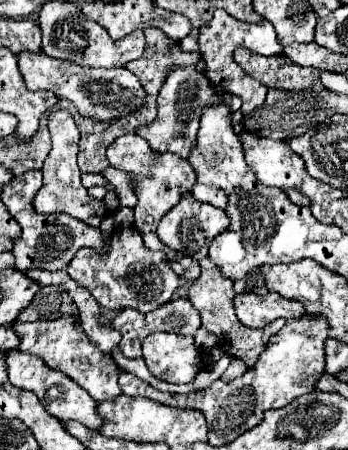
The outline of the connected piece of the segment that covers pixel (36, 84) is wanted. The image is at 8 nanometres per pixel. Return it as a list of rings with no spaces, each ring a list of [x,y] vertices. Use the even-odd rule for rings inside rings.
[[[22,51],[16,55],[20,73],[26,81],[26,87],[30,91],[52,91],[60,99],[70,99],[78,111],[84,117],[108,121],[108,119],[120,119],[128,113],[134,113],[146,103],[146,93],[144,87],[140,85],[138,77],[134,77],[128,69],[118,67],[118,69],[96,69],[96,67],[82,67],[72,61],[62,61],[62,59],[52,59],[46,53],[30,53]]]

